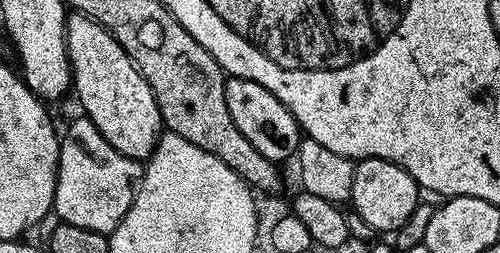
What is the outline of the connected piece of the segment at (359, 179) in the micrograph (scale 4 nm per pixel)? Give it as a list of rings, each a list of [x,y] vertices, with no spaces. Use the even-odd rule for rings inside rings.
[[[361,161],[355,166],[353,171],[353,189],[350,200],[351,212],[357,218],[361,217],[372,229],[377,229],[380,233],[401,233],[407,230],[408,224],[414,219],[414,211],[418,211],[418,203],[422,196],[420,184],[406,171],[402,171],[398,166],[391,165],[385,161]]]

